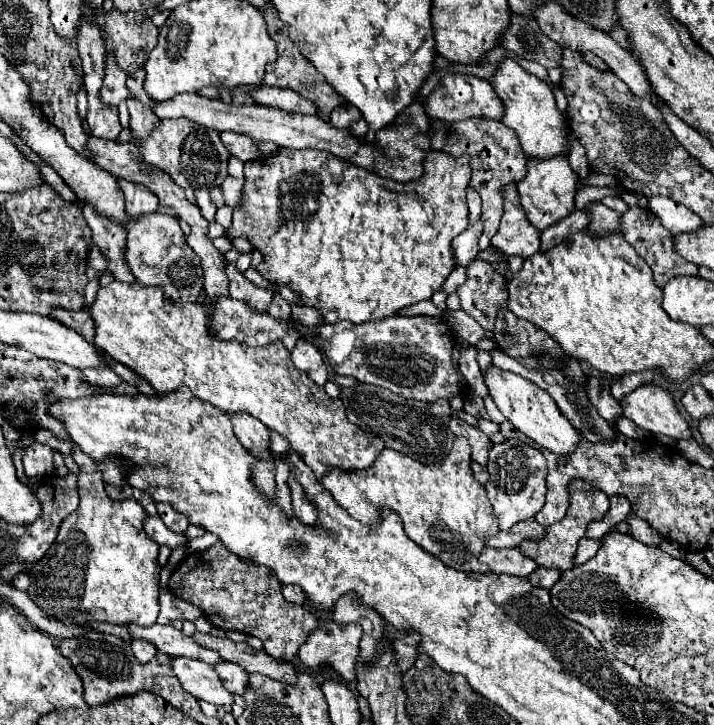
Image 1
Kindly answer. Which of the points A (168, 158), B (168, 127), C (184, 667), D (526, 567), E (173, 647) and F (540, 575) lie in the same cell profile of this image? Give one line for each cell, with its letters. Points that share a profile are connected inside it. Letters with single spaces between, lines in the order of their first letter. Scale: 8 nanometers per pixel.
A B
C
D
E
F

